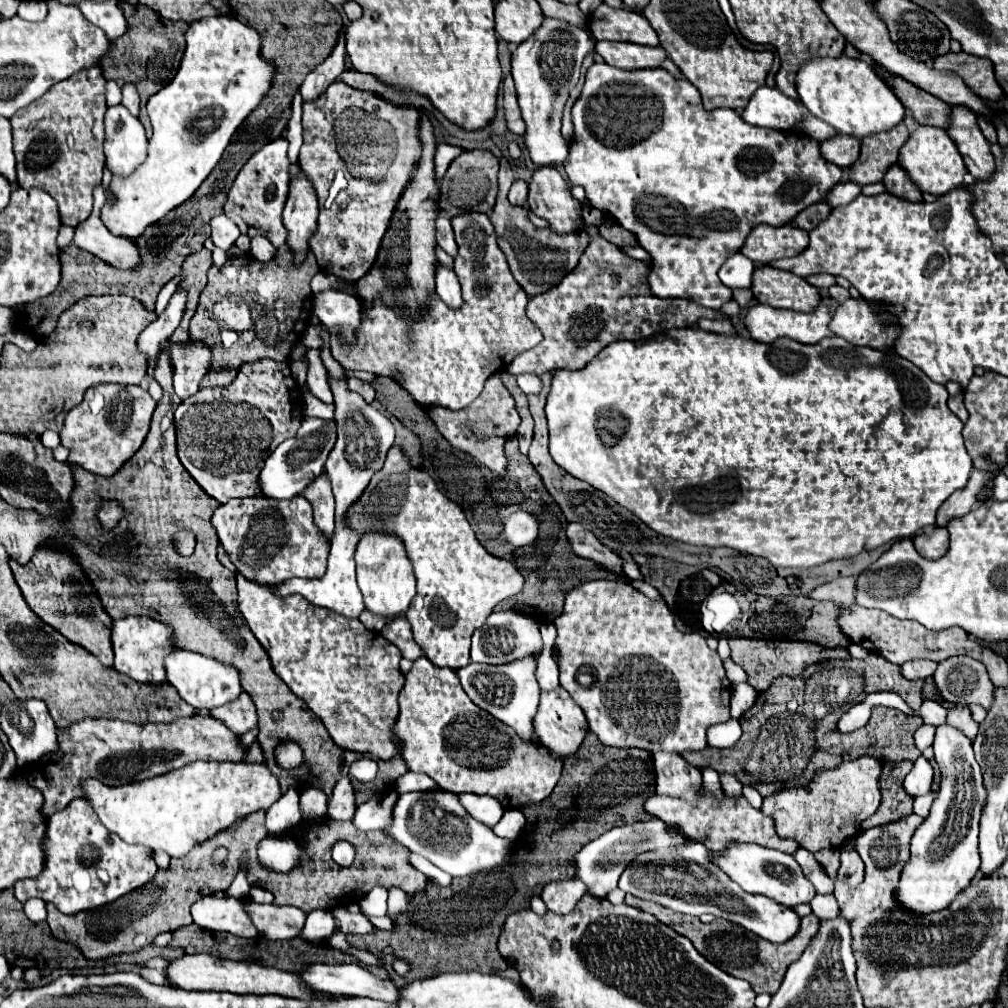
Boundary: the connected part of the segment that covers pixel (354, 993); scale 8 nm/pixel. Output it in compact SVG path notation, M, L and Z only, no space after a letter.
M311 965L301 973L317 991L337 997L369 997L387 1003L399 1001L399 987L391 979L379 979L359 965Z

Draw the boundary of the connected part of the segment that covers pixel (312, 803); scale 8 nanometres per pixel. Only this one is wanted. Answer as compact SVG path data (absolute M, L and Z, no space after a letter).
M310 787L300 794L300 810L306 818L322 817L327 813L327 797L318 788Z

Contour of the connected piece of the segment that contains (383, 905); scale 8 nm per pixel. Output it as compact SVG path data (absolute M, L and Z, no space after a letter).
M373 887L365 899L359 903L369 915L385 917L387 915L387 889L385 887Z

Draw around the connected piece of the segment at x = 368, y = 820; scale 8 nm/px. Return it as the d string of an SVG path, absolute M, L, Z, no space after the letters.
M391 789L391 791L387 791L387 795L375 795L375 799L359 805L355 811L355 817L353 817L355 827L359 827L361 831L389 827L391 825L391 811L395 807L397 797L399 797L397 791Z

